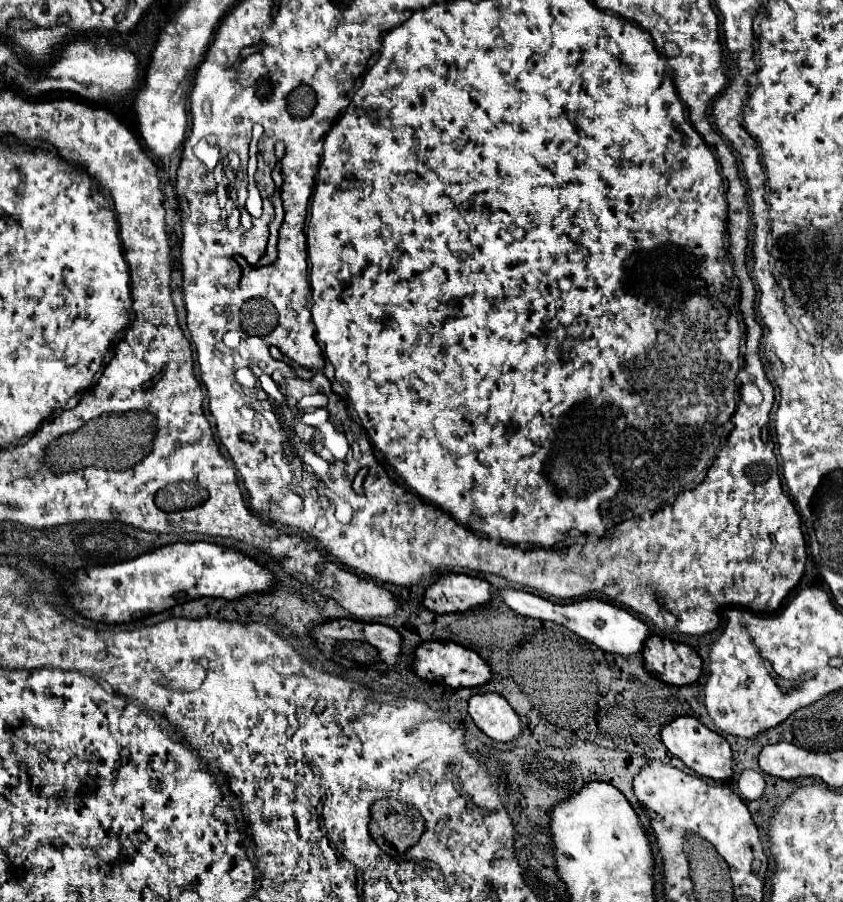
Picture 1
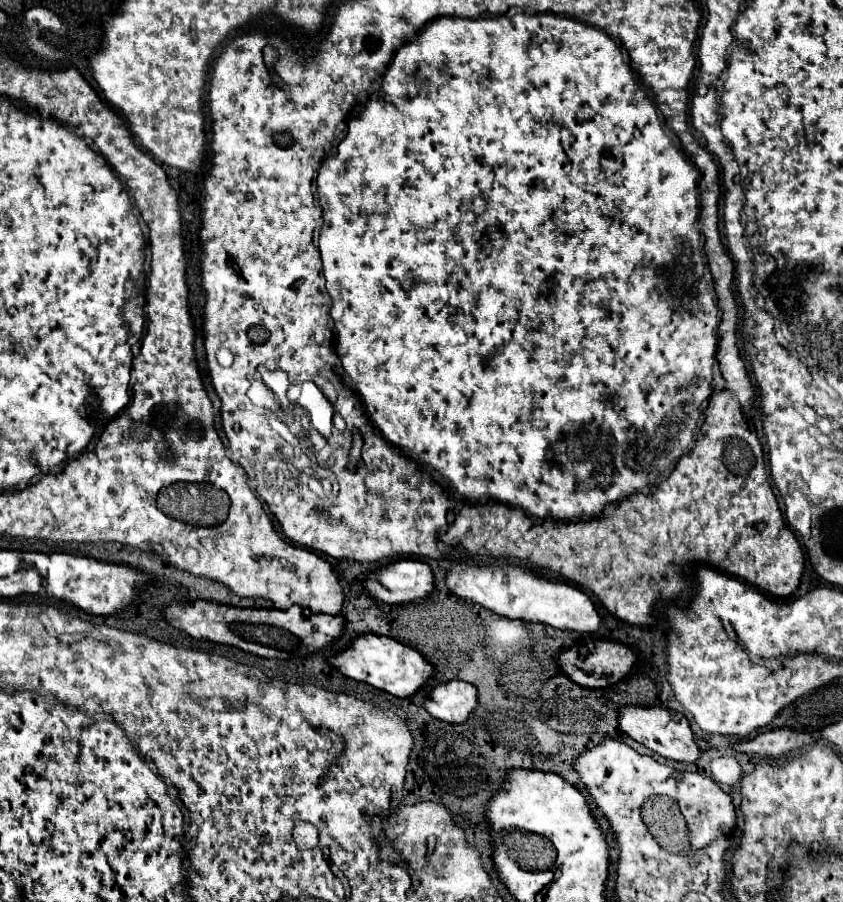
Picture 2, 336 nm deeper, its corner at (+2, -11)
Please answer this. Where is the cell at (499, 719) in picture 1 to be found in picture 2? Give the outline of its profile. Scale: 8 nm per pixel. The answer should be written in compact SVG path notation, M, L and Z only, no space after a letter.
M452 680L448 684L436 686L424 706L438 720L464 724L478 706L478 692L468 682Z

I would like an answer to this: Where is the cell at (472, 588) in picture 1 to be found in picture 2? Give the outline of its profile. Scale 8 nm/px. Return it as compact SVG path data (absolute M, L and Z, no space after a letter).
M406 558L370 574L364 586L386 604L408 604L434 592L434 576L426 562Z

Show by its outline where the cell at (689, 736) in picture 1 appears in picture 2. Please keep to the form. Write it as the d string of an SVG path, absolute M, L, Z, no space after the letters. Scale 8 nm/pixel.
M624 706L620 708L620 730L626 732L630 738L636 742L644 744L652 752L676 760L676 762L698 762L700 758L700 748L696 744L694 732L686 720L684 714L680 712L670 712L664 708L638 708L638 706Z

